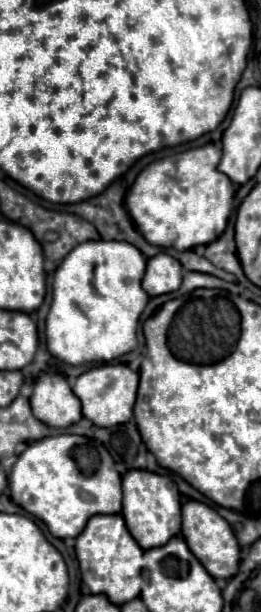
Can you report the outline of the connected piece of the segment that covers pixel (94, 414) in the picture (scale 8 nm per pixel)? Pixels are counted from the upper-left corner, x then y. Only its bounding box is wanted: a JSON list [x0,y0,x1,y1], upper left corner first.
[73,364,139,428]

